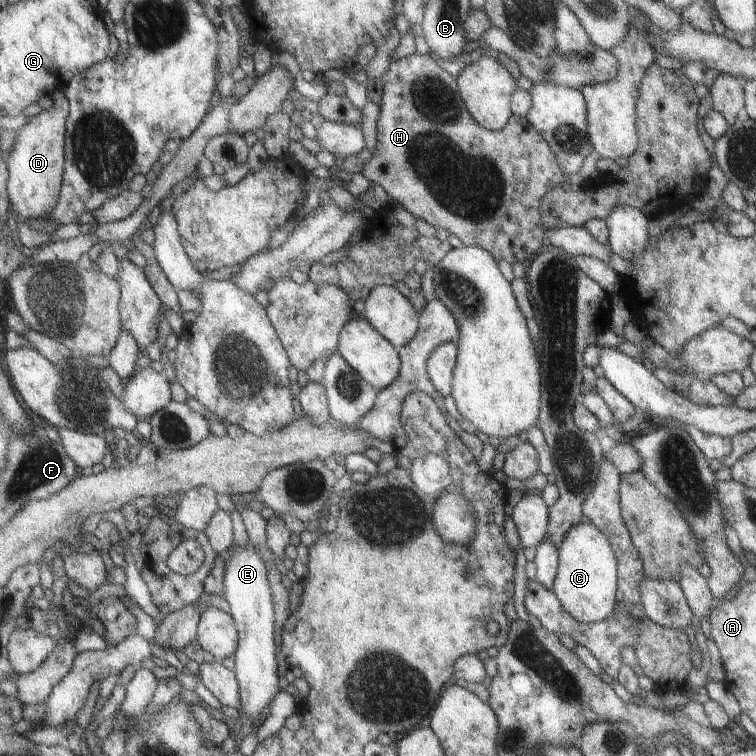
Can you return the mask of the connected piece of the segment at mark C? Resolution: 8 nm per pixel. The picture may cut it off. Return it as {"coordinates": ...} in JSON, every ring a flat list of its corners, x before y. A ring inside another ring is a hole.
{"coordinates":[[578,523,566,533,558,547,558,568,553,580,552,592,566,610,578,622,598,622,608,618,617,607,616,552,608,538,590,523]]}

